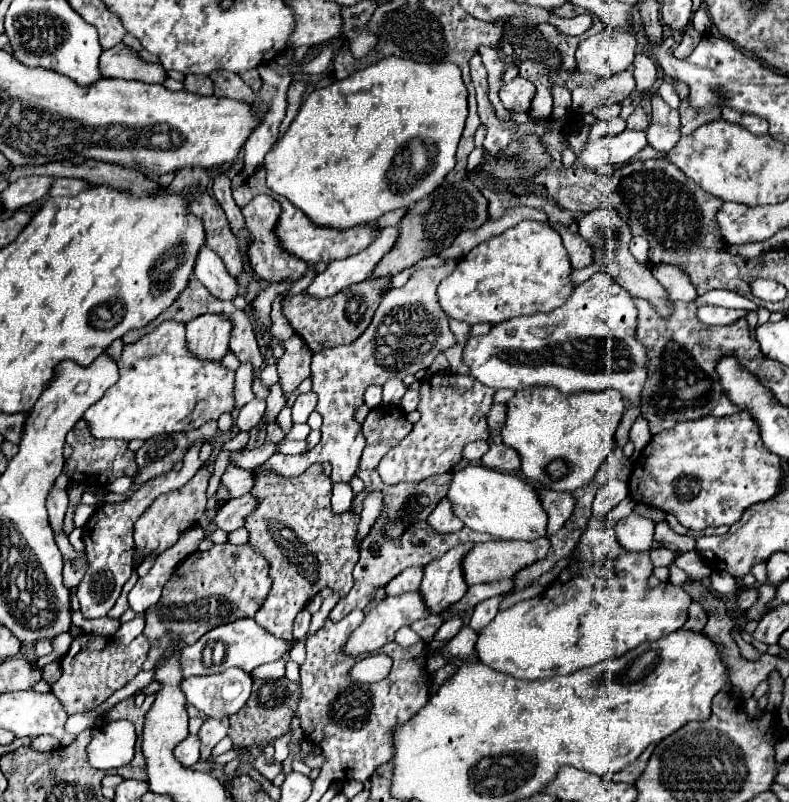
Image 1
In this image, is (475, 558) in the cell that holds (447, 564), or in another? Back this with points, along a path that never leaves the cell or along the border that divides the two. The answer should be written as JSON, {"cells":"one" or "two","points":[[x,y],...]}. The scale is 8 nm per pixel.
{"cells":"two","points":[[470,587],[467,586],[465,578],[463,578],[461,560],[473,548],[474,543]]}

